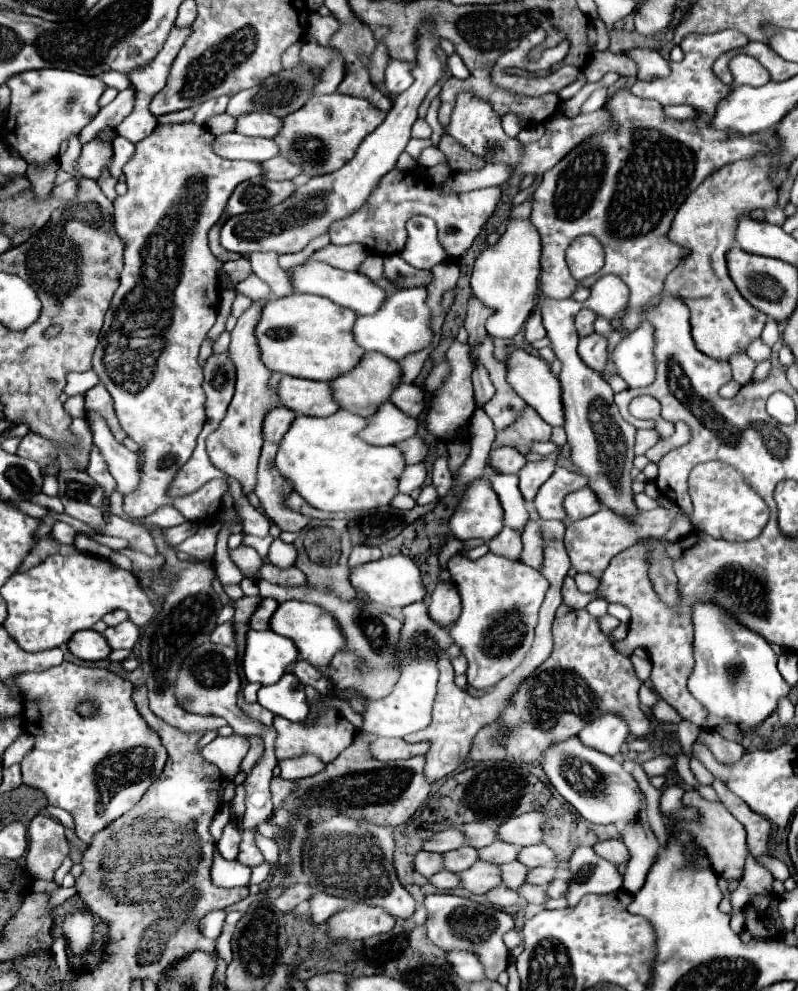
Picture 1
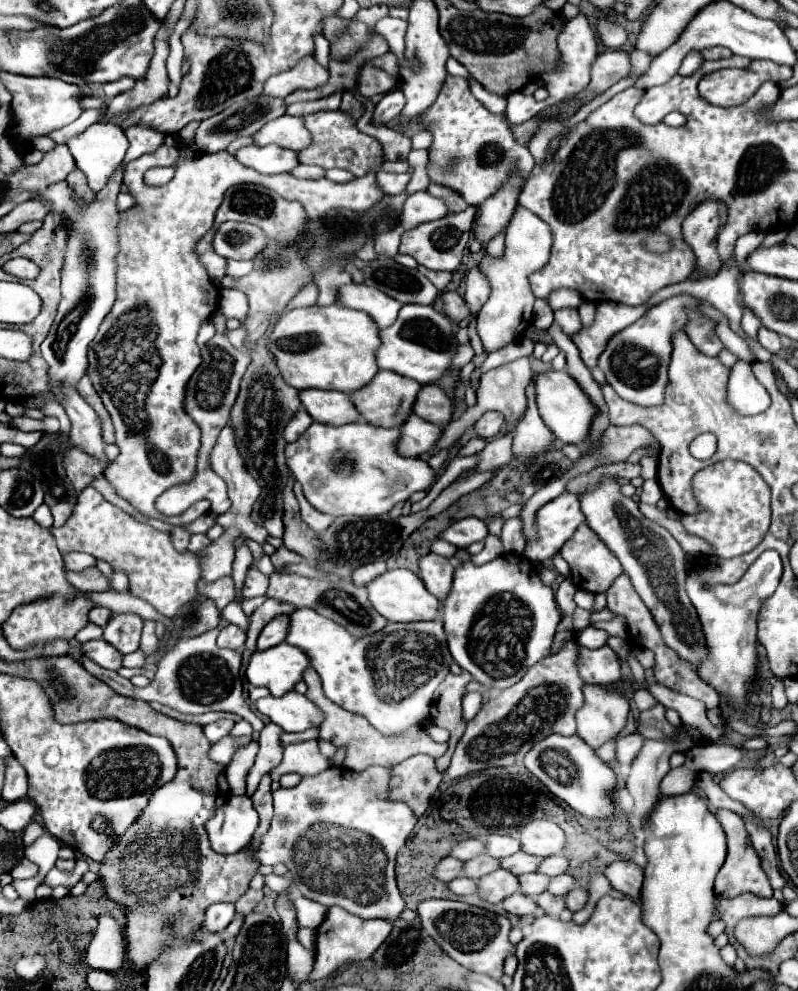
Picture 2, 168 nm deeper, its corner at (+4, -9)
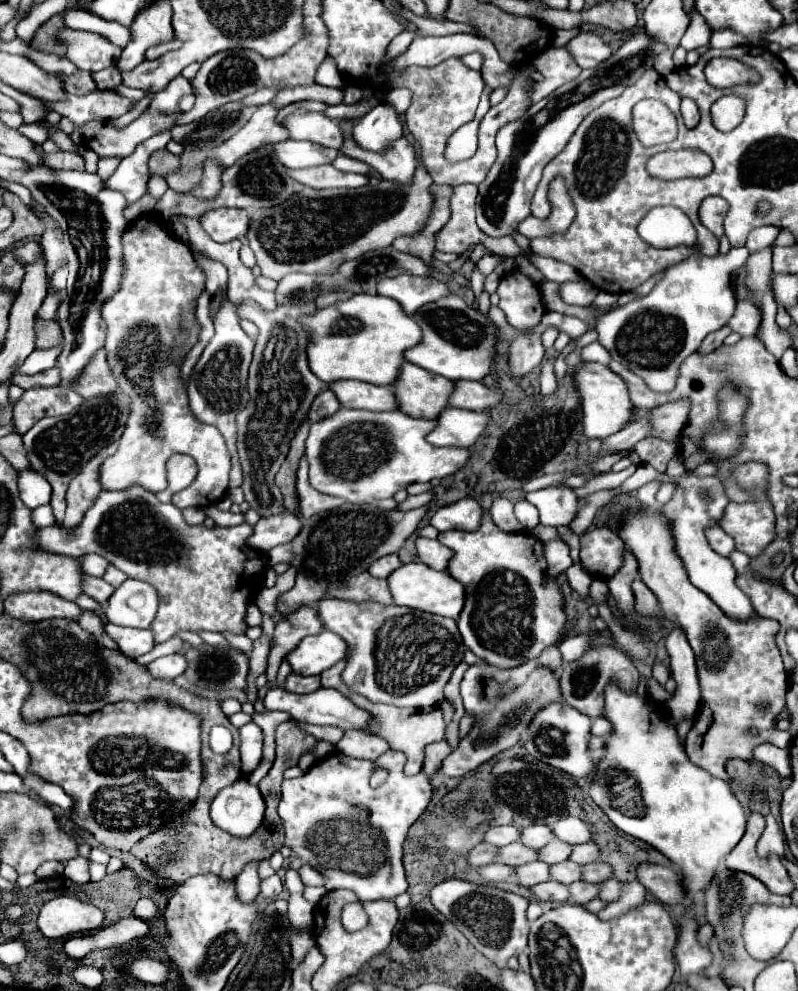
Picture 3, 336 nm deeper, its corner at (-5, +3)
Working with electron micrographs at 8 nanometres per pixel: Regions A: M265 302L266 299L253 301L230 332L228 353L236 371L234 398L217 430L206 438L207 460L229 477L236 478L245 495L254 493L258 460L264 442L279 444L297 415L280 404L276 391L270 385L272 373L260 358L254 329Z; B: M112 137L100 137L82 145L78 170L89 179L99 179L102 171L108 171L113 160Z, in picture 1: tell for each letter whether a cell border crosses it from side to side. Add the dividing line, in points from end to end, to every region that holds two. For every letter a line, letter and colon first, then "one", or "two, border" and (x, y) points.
A: two, border (281, 405), (268, 410), (264, 414), (261, 423), (261, 436), (264, 441)
B: one

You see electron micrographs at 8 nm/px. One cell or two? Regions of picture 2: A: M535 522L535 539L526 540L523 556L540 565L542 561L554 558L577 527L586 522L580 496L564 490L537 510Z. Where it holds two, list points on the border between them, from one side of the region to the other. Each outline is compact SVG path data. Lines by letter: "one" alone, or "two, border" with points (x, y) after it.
A: one

